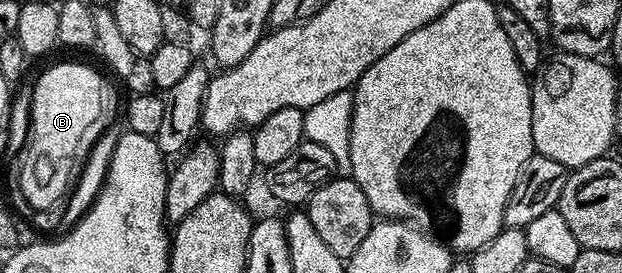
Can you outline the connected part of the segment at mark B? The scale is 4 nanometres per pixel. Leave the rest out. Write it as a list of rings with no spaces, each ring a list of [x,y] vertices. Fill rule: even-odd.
[[[55,64],[36,78],[31,92],[31,133],[19,160],[20,188],[36,213],[54,209],[56,202],[68,195],[73,184],[71,171],[77,168],[74,155],[84,129],[100,113],[100,89],[104,81],[98,70],[87,64]]]

